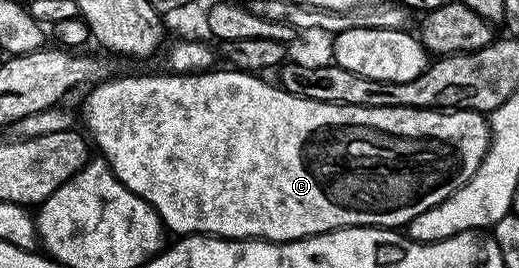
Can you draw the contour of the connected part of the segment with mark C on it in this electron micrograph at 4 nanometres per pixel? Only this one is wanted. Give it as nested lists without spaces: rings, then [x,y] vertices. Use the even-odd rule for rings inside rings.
[[[239,68],[190,74],[140,74],[137,78],[112,78],[93,85],[84,98],[84,122],[91,141],[101,150],[103,161],[124,187],[146,200],[156,209],[165,227],[176,236],[202,234],[233,240],[263,240],[266,242],[297,242],[315,234],[331,230],[345,230],[348,226],[378,226],[381,228],[407,227],[414,216],[444,202],[458,188],[474,176],[488,151],[488,118],[473,110],[415,110],[414,108],[366,108],[326,104],[300,94],[291,94],[279,85],[264,82],[259,73],[248,73]]]

